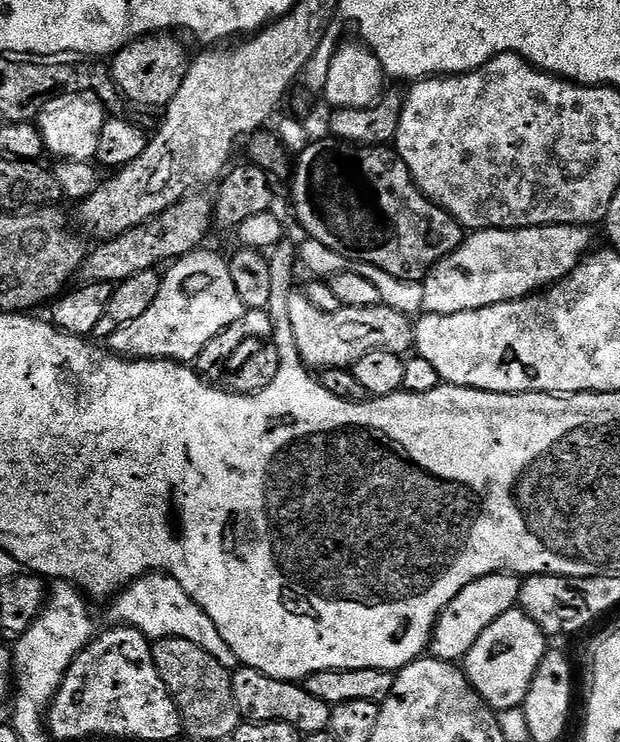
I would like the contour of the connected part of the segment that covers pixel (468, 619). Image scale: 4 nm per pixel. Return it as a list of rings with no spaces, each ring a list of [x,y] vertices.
[[[505,571],[470,582],[470,586],[466,586],[466,590],[462,590],[462,594],[458,594],[458,598],[454,598],[437,618],[436,629],[432,631],[431,655],[437,660],[463,661],[486,629],[494,626],[502,614],[519,605],[521,583],[521,577]]]

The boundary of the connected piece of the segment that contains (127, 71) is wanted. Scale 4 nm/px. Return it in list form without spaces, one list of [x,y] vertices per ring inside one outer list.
[[[176,34],[142,36],[139,40],[131,40],[123,50],[111,57],[112,77],[129,105],[163,110],[174,98],[174,94],[178,94],[190,63],[188,48],[179,38]]]

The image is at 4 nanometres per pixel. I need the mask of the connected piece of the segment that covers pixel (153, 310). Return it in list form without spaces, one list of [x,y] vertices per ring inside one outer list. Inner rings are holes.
[[[194,251],[175,261],[167,269],[169,272],[163,273],[154,306],[150,306],[142,318],[108,337],[107,347],[115,355],[133,360],[196,362],[210,338],[218,338],[226,326],[244,316],[246,309],[234,286],[234,278],[230,278],[228,260],[216,252],[204,251]]]

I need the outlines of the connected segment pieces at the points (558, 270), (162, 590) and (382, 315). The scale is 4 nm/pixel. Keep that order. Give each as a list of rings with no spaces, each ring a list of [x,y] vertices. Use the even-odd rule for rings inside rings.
[[[551,224],[550,226],[542,226],[541,228],[485,228],[476,230],[465,239],[458,250],[454,250],[442,262],[438,262],[429,270],[427,276],[424,277],[422,283],[424,285],[424,312],[434,316],[449,316],[450,314],[458,314],[459,312],[469,312],[470,310],[478,310],[486,306],[494,306],[502,302],[510,302],[511,300],[521,300],[524,296],[531,296],[541,290],[547,289],[549,286],[563,280],[569,276],[576,267],[579,266],[581,260],[588,255],[593,247],[592,236],[587,227],[577,226],[574,224]]]
[[[167,574],[141,576],[140,579],[135,580],[133,584],[128,585],[123,592],[119,593],[111,601],[111,604],[112,609],[109,610],[108,616],[112,622],[138,630],[142,635],[148,637],[149,641],[165,640],[171,636],[186,638],[190,642],[202,646],[202,650],[206,650],[206,654],[214,654],[214,658],[218,658],[218,662],[222,662],[222,666],[226,666],[230,670],[241,667],[240,659],[234,654],[234,650],[230,650],[230,646],[226,646],[222,634],[218,634],[218,626],[214,626],[214,622],[210,622],[208,615],[193,602],[190,594],[186,594],[186,590],[182,590],[182,586],[172,576]]]
[[[294,290],[290,294],[290,302],[289,302],[289,316],[291,325],[293,327],[293,332],[295,335],[295,341],[297,342],[297,348],[299,354],[301,354],[301,358],[304,359],[305,364],[308,365],[309,369],[312,370],[323,370],[325,368],[346,368],[351,369],[353,364],[358,362],[358,358],[362,358],[366,354],[370,354],[373,352],[375,348],[378,350],[386,350],[387,352],[394,352],[397,354],[408,354],[413,351],[416,347],[416,329],[414,327],[413,317],[407,316],[406,314],[402,314],[398,310],[394,310],[393,308],[388,307],[385,303],[380,303],[378,306],[374,306],[373,308],[343,308],[342,310],[338,310],[338,314],[326,314],[322,310],[318,310],[318,306],[314,306],[314,302],[310,302],[310,298],[303,291]]]

